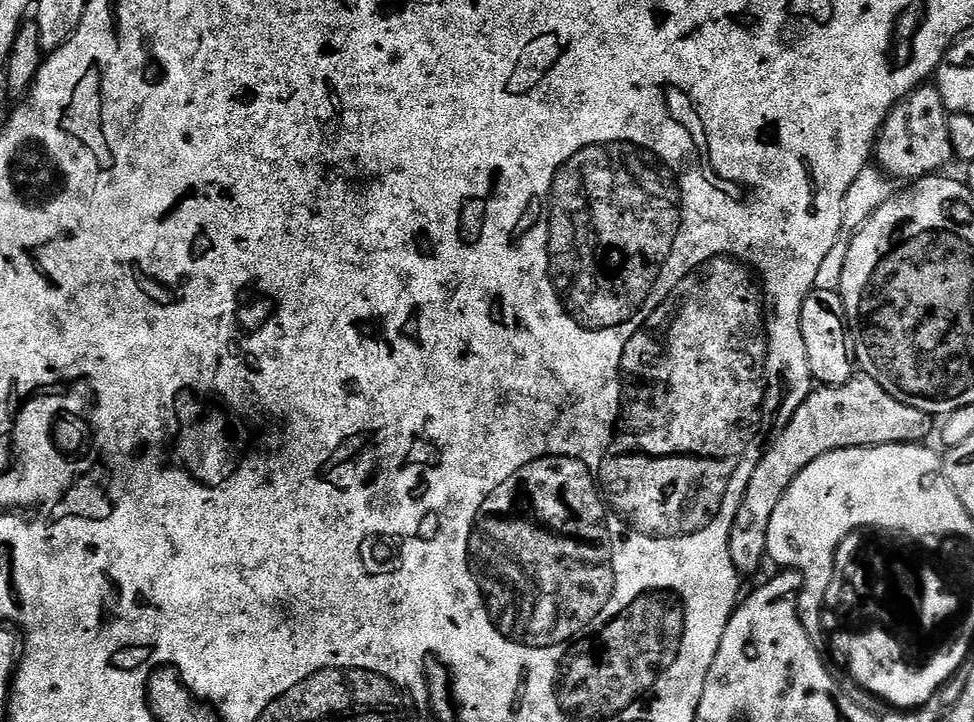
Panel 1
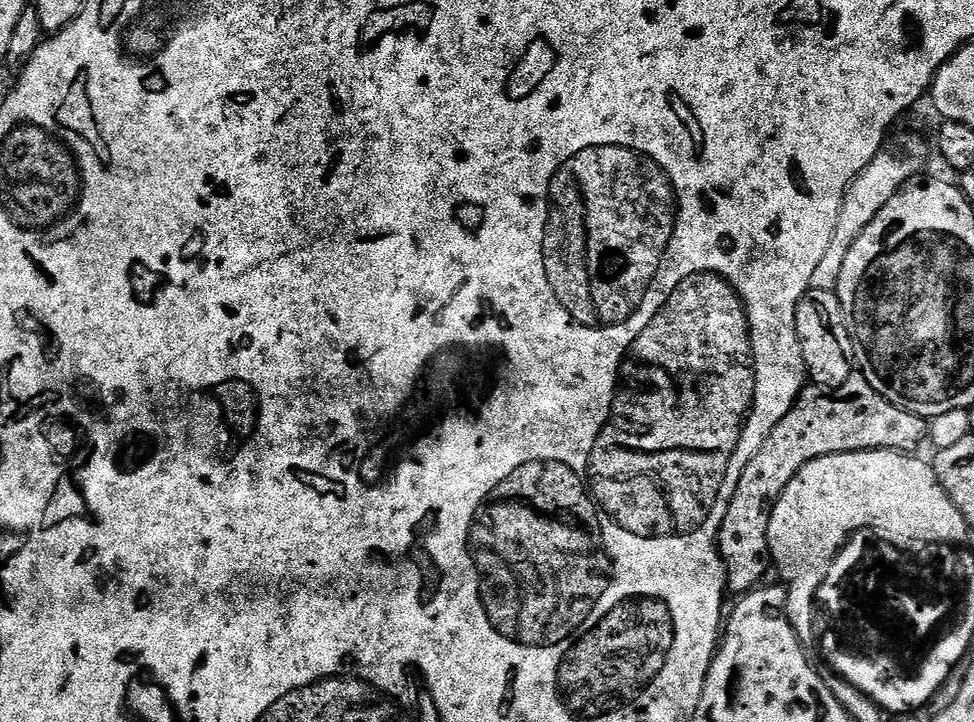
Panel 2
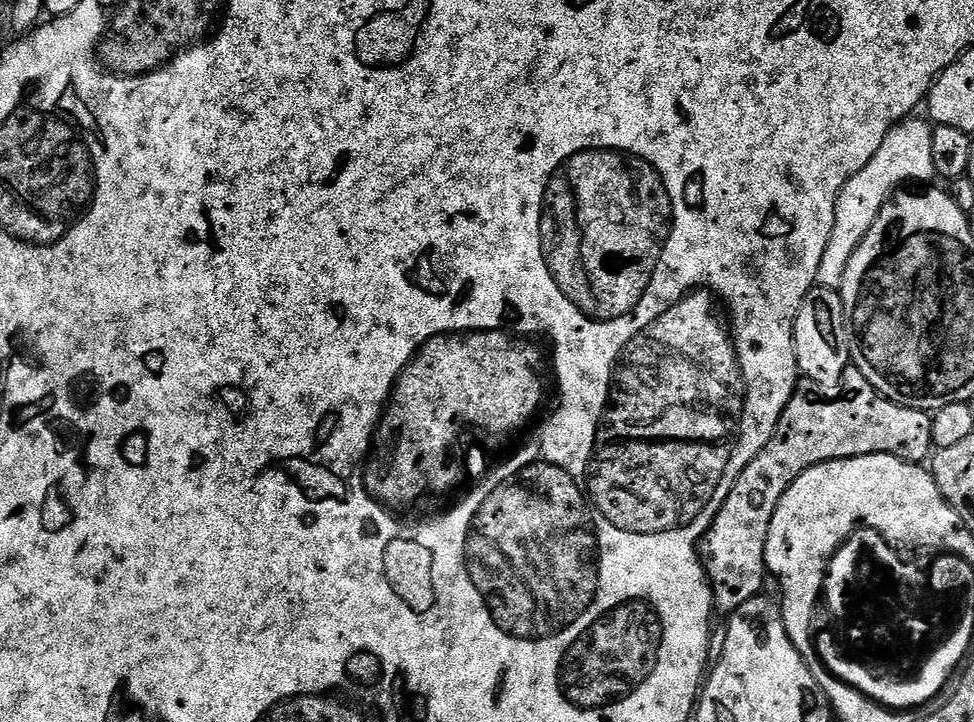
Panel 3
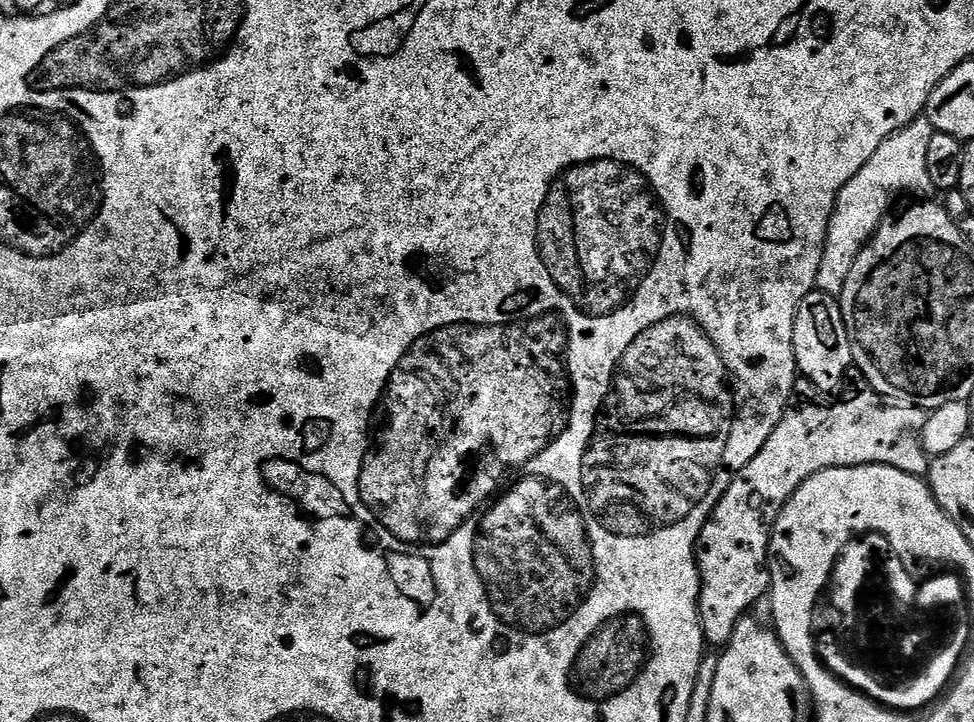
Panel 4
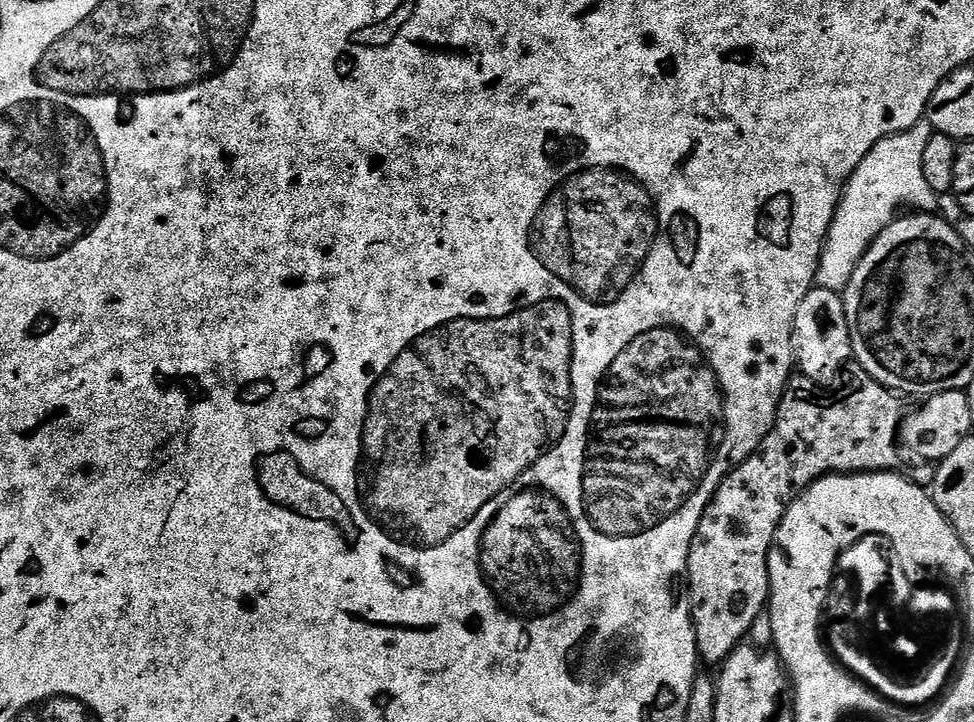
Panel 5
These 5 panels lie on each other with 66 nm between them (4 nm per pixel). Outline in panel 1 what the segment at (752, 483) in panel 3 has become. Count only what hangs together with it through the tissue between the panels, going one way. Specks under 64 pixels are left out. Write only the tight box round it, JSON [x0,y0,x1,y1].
[730,374,930,574]

